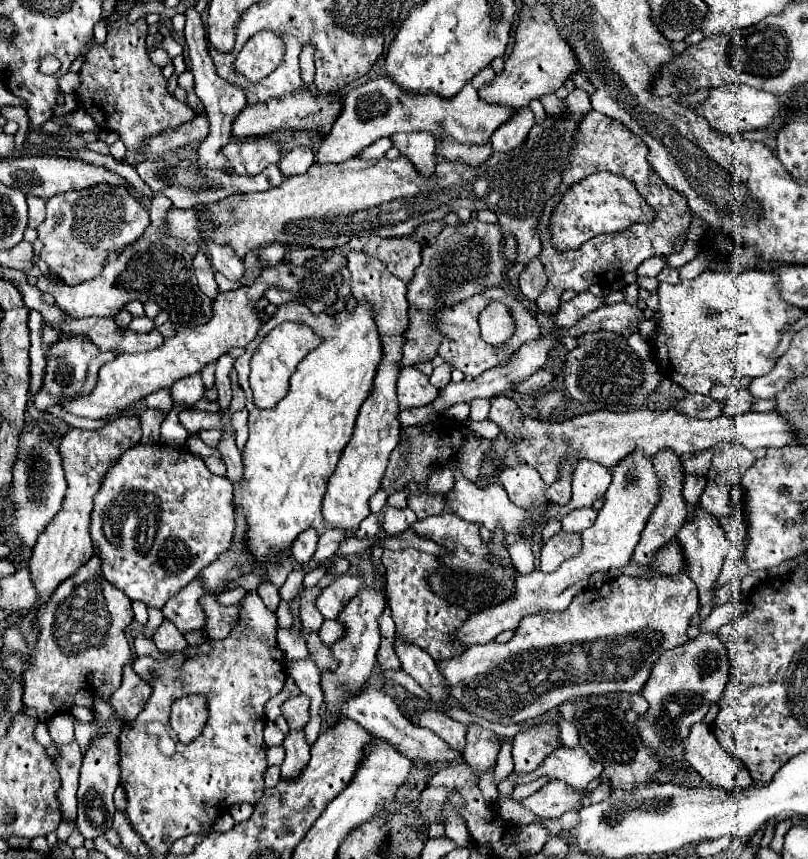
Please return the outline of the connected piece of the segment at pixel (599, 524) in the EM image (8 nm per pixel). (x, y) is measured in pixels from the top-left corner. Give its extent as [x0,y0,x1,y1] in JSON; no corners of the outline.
[456,453,660,645]

